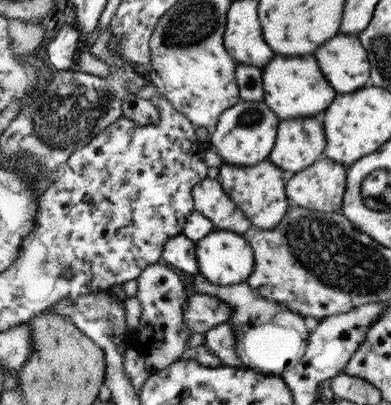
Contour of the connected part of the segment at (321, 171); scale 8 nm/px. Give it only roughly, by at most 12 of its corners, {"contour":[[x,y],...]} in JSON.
{"contour":[[324,155],[291,174],[296,207],[340,212],[346,168]]}

